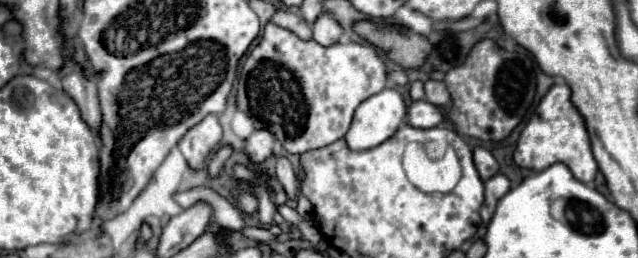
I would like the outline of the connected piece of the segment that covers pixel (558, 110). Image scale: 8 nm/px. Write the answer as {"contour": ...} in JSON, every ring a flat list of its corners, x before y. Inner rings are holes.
{"contour":[[552,85,548,93,542,97,534,115,530,117,530,121,520,133,520,139,514,151,514,163,526,169,534,169,534,171,542,171,554,163,564,163,578,181,582,183,594,181,598,167,592,157,584,119,578,115,574,105,570,103,568,85]]}

